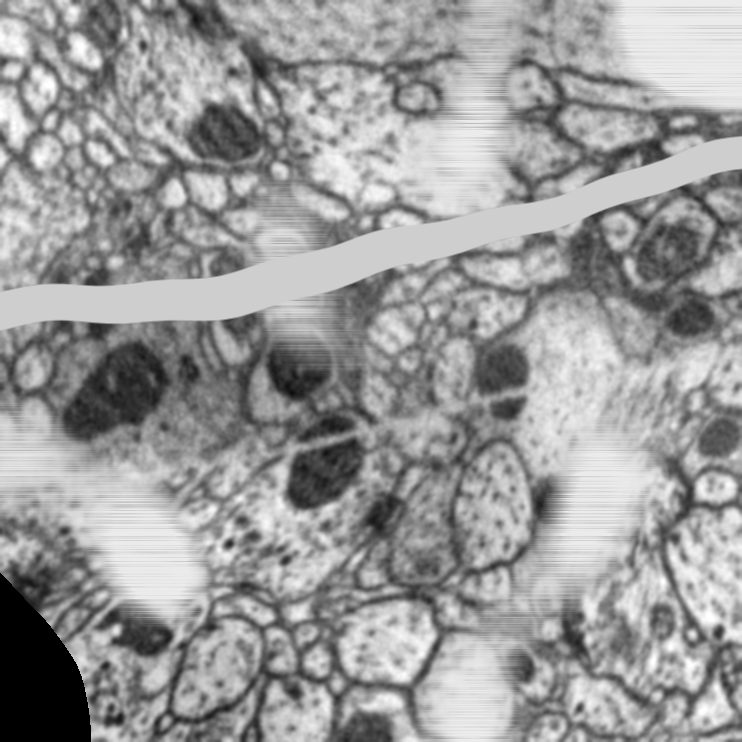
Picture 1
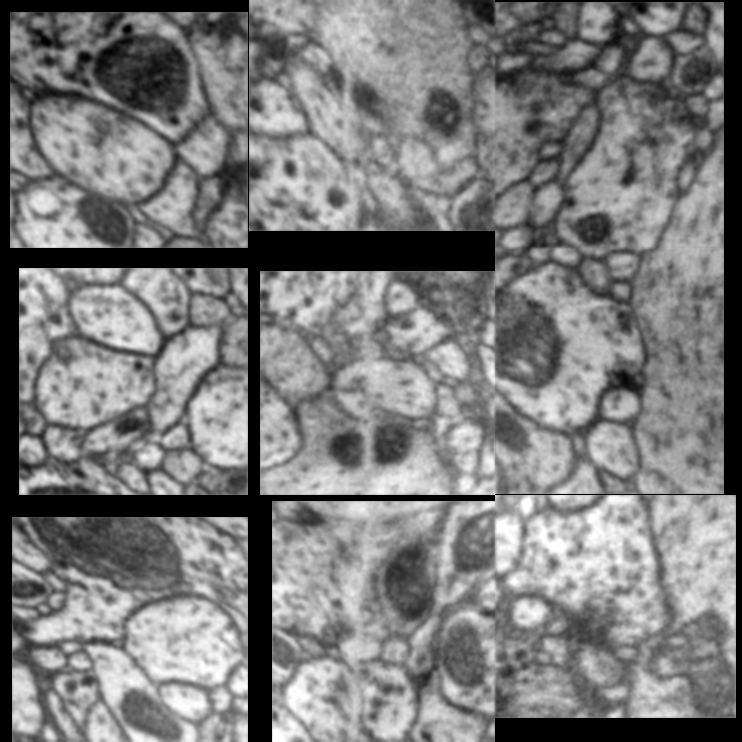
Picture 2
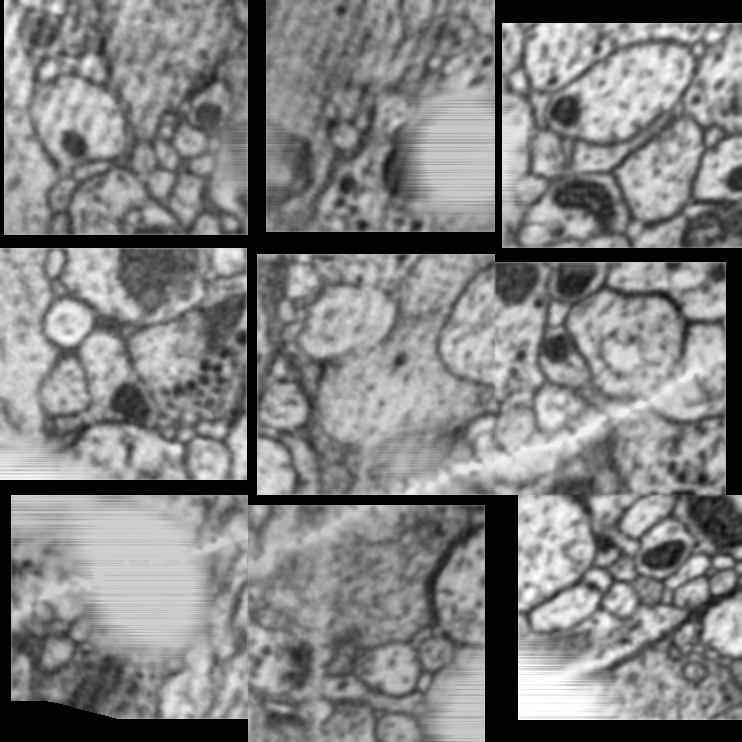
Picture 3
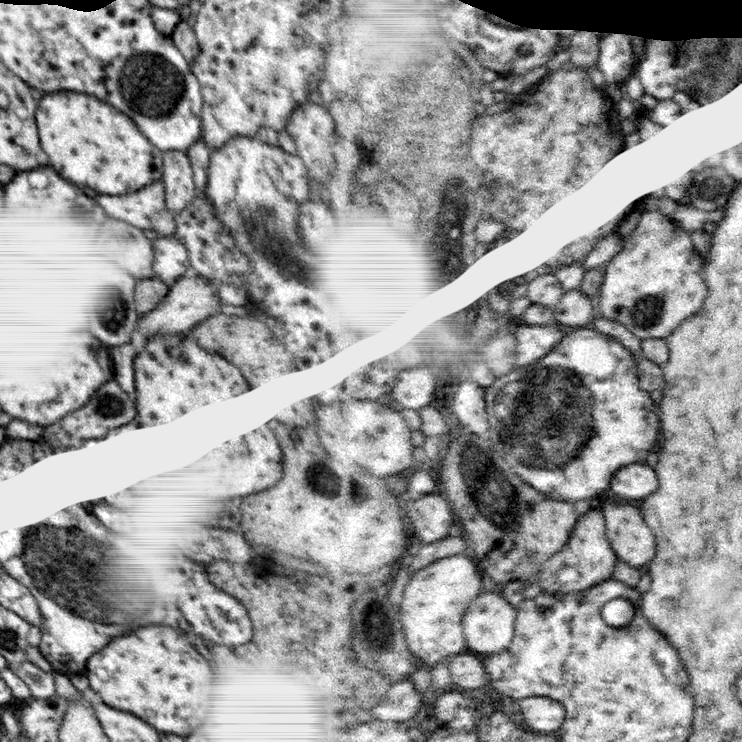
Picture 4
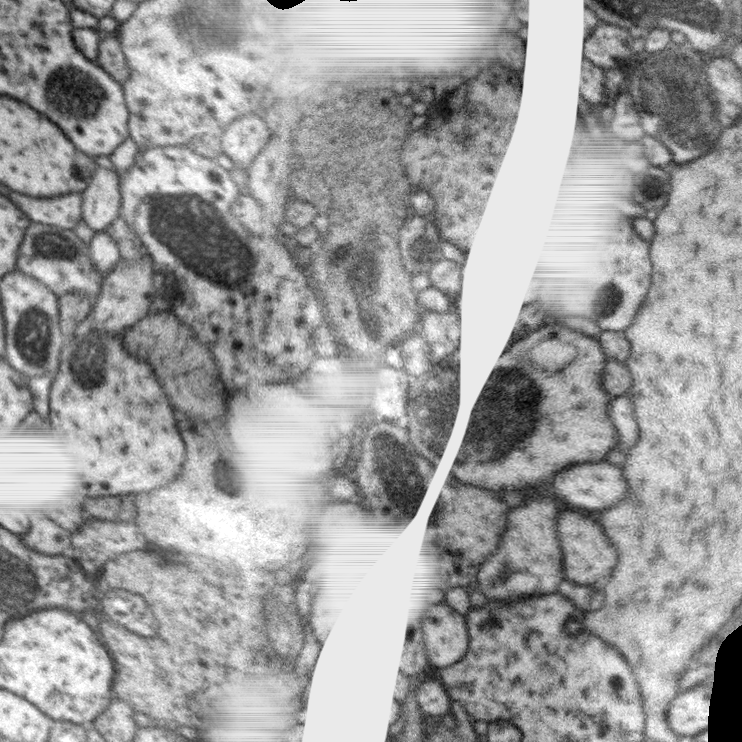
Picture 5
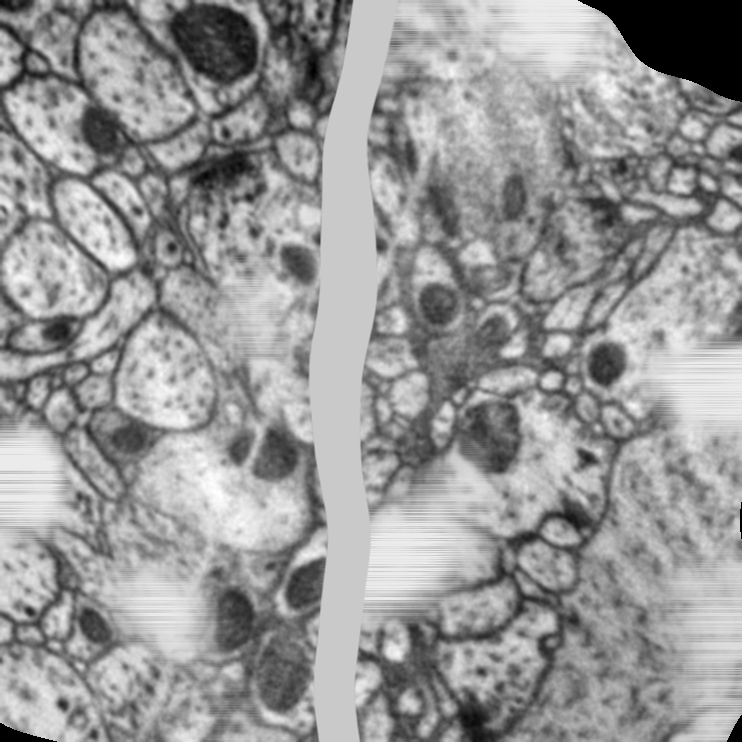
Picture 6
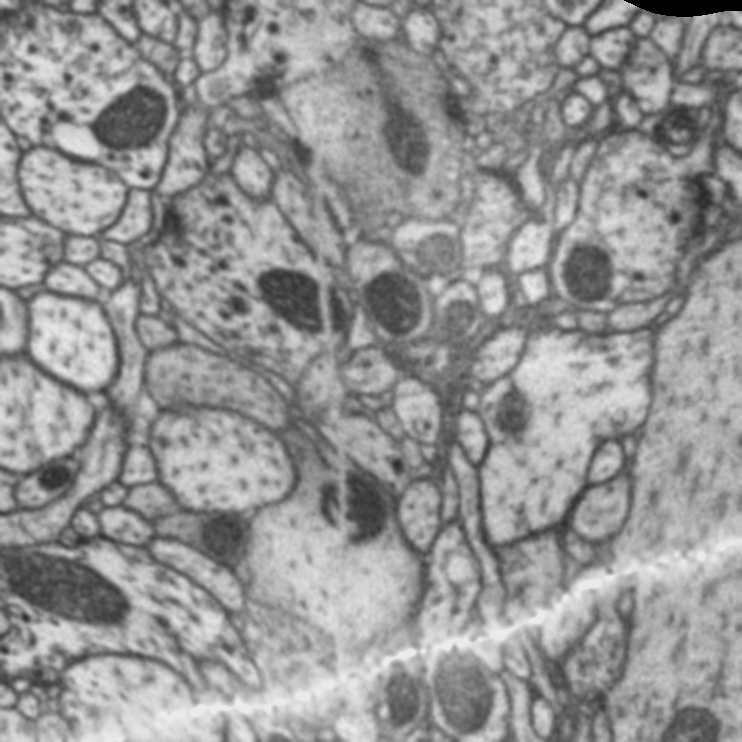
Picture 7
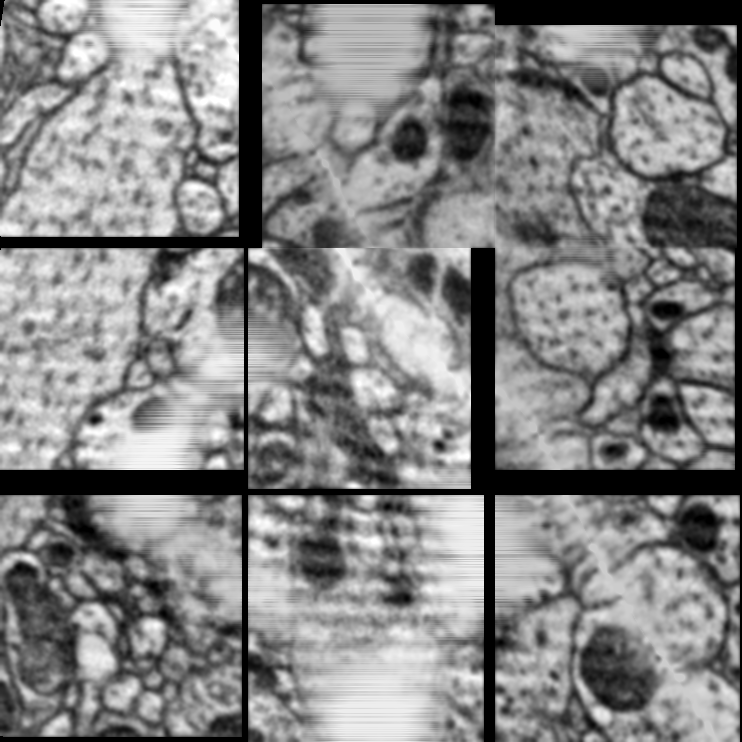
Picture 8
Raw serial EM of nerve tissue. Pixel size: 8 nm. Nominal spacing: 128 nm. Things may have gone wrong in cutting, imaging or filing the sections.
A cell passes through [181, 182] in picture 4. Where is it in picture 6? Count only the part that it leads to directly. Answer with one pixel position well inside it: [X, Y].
[250, 120]

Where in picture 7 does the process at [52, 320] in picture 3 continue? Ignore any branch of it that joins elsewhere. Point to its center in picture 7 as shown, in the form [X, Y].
[610, 460]

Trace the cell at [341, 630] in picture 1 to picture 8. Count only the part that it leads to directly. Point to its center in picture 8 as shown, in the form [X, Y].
[724, 419]

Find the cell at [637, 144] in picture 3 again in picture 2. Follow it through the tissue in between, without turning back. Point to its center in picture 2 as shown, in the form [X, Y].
[173, 211]

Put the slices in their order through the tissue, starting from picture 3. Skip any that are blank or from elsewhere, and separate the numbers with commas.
3, 5, 4, 8, 2, 6, 7, 1

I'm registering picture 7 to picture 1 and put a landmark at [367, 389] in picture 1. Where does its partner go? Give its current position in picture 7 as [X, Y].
[368, 363]

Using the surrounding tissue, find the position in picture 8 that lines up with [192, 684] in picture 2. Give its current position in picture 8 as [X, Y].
[673, 81]

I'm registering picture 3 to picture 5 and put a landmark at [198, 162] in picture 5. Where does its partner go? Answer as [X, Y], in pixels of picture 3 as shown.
[458, 61]

